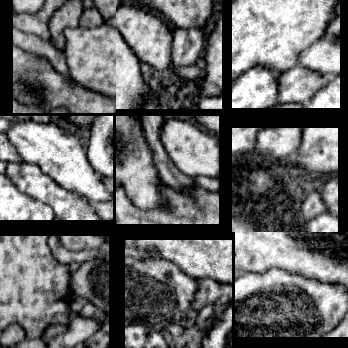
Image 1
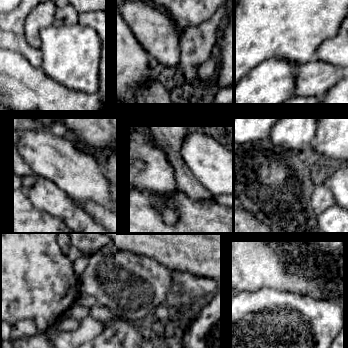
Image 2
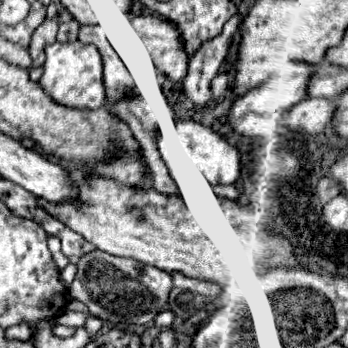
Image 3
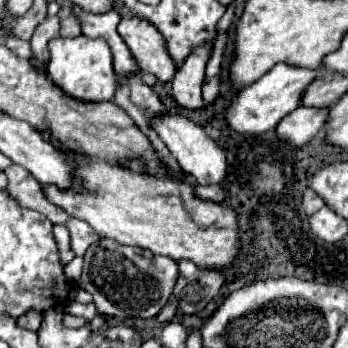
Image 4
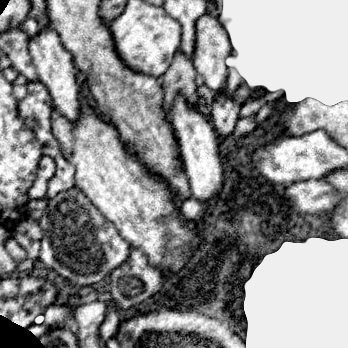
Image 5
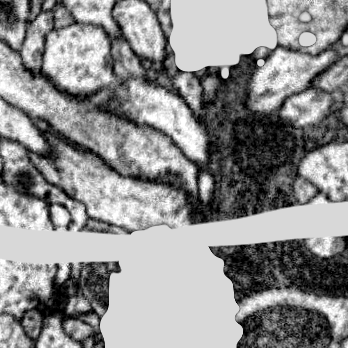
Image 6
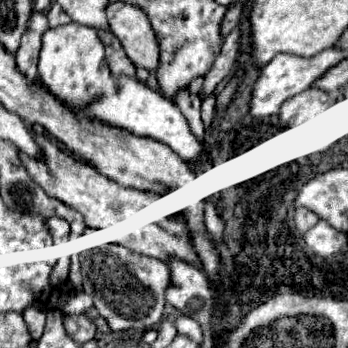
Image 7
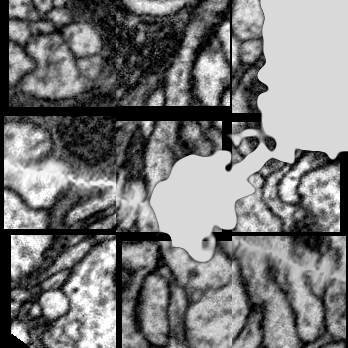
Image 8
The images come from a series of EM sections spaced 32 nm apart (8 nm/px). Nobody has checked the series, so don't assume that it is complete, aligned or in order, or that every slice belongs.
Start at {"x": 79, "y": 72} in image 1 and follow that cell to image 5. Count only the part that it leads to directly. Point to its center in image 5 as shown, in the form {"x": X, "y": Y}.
{"x": 147, "y": 39}

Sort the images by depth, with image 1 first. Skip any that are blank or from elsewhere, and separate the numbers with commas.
1, 2, 3, 4, 5, 6, 7, 8

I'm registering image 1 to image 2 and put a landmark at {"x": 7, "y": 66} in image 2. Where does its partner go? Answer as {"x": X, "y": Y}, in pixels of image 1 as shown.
{"x": 30, "y": 69}

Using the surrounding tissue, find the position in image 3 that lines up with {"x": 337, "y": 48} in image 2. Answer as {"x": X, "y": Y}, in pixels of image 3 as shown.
{"x": 341, "y": 53}

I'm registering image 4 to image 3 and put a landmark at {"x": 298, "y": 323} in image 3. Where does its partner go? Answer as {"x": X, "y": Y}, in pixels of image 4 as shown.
{"x": 288, "y": 332}

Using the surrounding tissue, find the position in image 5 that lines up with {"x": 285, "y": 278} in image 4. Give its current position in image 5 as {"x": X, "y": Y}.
{"x": 217, "y": 320}

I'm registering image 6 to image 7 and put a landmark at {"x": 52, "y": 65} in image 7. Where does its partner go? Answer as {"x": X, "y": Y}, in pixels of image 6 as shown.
{"x": 55, "y": 66}

